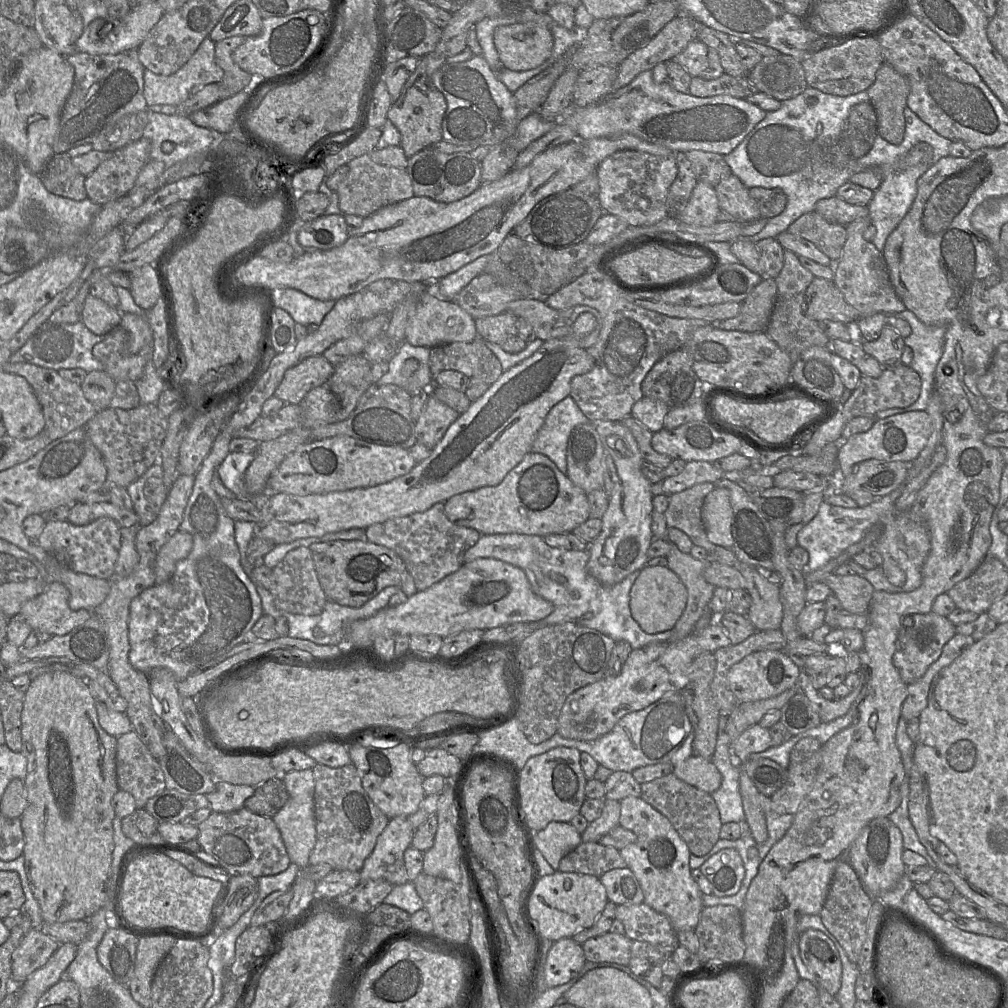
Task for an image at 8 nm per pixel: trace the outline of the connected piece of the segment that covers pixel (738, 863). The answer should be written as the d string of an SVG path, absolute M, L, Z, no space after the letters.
M732 848L720 850L699 869L710 882L712 894L718 897L735 895L740 890L745 876L742 858Z

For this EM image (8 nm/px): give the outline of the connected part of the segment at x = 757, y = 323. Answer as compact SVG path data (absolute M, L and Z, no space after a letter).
M763 279L741 303L741 310L736 317L711 324L726 331L764 332L768 326L776 298L777 284L775 279Z

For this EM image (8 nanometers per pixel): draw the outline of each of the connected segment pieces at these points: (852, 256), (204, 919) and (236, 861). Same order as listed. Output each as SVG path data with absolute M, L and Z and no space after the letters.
M869 215L846 225L846 241L841 255L831 266L834 269L833 283L847 303L859 312L859 318L876 313L896 314L906 310L892 286L882 252L863 237L864 231L870 225Z
M149 854L133 861L124 880L120 912L141 927L170 925L184 930L206 928L213 901L223 882L191 873L165 854Z
M246 808L230 813L212 812L211 815L198 826L198 829L199 835L197 839L199 844L233 875L250 874L255 878L276 875L285 871L291 863L280 831L273 819L257 815Z

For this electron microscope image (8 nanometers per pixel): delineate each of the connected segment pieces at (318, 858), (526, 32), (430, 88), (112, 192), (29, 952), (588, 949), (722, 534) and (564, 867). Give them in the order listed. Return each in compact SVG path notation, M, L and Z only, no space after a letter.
M317 763L312 770L315 779L316 844L309 864L327 863L333 870L360 871L389 818L368 796L352 763L339 768Z
M532 21L500 25L494 30L493 40L503 66L512 71L541 65L553 48L551 30Z
M434 52L421 57L415 71L405 82L399 98L392 102L387 112L387 119L400 132L400 146L407 158L443 139L442 121L447 109L447 102L444 95L434 85L432 76L446 63L446 58L446 56L439 56Z
M142 137L110 152L110 156L86 176L87 198L104 205L126 195L134 187L140 170L150 160L150 150L150 141Z
M31 928L13 954L11 985L22 984L30 974L45 965L59 945L41 930Z
M607 932L583 943L586 961L614 962L628 966L632 941L626 935Z
M715 487L706 496L702 506L702 521L712 544L732 550L733 508L725 490Z
M582 842L561 859L558 871L601 877L617 868L628 868L618 849L599 842Z

